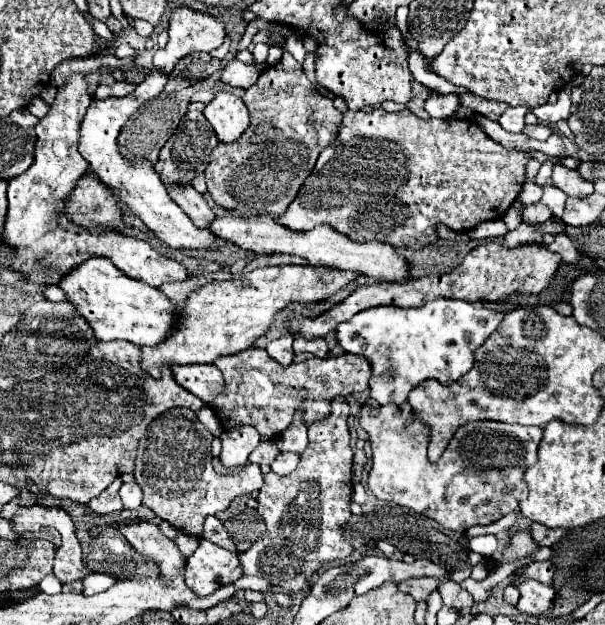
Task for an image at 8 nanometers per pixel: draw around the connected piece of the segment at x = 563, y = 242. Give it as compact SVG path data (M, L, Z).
M554 233L552 237L554 237L554 241L548 243L546 249L550 249L552 253L558 253L564 263L578 261L578 251L576 251L576 247L572 245L572 241L564 233Z

